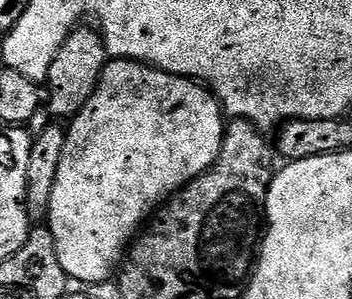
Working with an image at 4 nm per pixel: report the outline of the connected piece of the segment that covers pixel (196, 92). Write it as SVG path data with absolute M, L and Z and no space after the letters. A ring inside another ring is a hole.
M120 58L108 61L93 96L87 101L87 106L81 108L70 121L66 132L65 148L61 152L61 164L57 166L57 180L53 184L49 207L49 215L51 214L49 229L55 241L55 255L68 279L75 281L76 278L79 282L103 282L111 273L111 277L116 273L133 239L140 233L144 223L152 217L153 211L162 206L168 198L178 194L183 187L188 186L194 178L201 177L217 160L225 133L225 115L223 107L219 105L219 99L206 85L196 82L195 79L170 74L155 66L148 66L146 62L130 62L128 58Z

